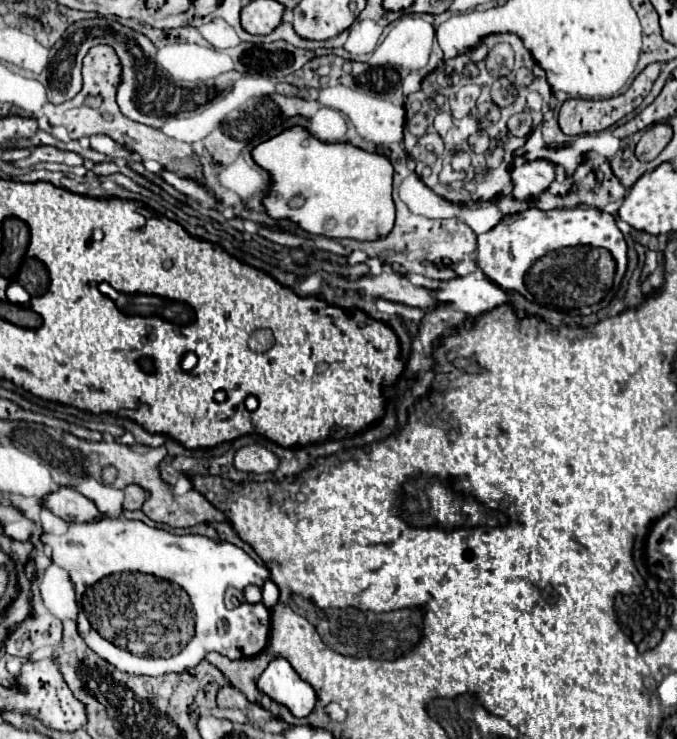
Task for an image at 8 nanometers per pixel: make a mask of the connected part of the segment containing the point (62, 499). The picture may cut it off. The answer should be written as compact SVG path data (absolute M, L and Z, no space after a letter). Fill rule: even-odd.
M61 486L43 498L43 506L65 522L91 522L99 518L99 512L91 500L69 486Z

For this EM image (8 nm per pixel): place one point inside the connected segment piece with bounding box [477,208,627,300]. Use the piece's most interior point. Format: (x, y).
(506, 252)

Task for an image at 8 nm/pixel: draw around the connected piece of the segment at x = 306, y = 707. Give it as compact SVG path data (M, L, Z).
M273 660L262 673L257 686L271 700L283 704L293 716L305 718L315 708L315 690L303 682L287 660Z

